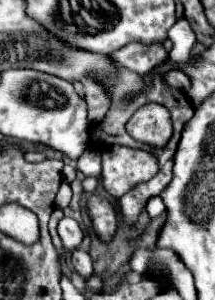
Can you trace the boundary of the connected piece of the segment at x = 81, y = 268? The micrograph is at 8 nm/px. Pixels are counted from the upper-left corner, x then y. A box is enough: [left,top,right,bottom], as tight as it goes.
[72,249,92,281]

